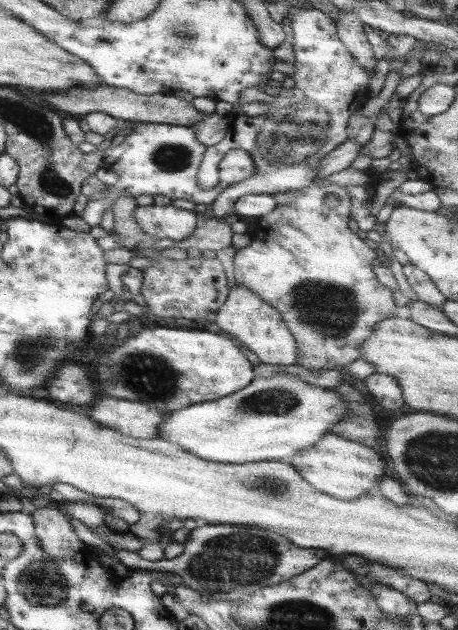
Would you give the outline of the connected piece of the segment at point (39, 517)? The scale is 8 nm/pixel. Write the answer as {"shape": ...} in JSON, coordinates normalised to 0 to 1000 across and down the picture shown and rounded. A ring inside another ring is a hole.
{"shape":[[[79,806],[63,821],[72,829],[74,851],[107,886],[155,886],[179,871],[179,862],[162,849],[133,806]]]}

